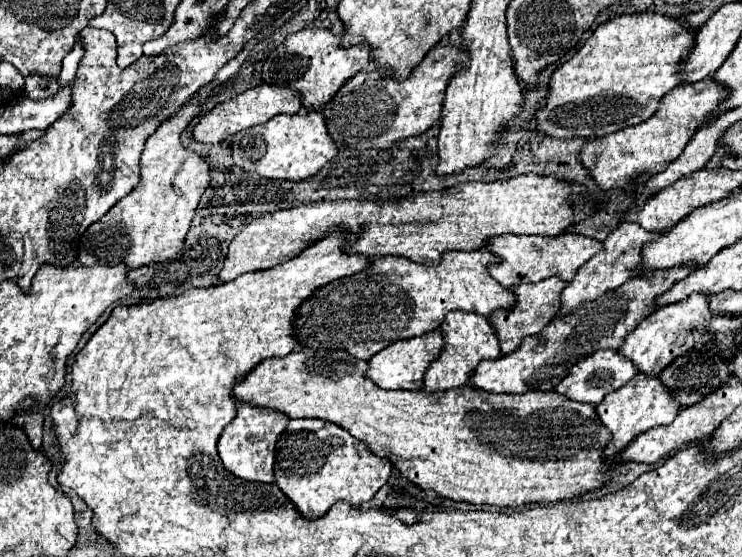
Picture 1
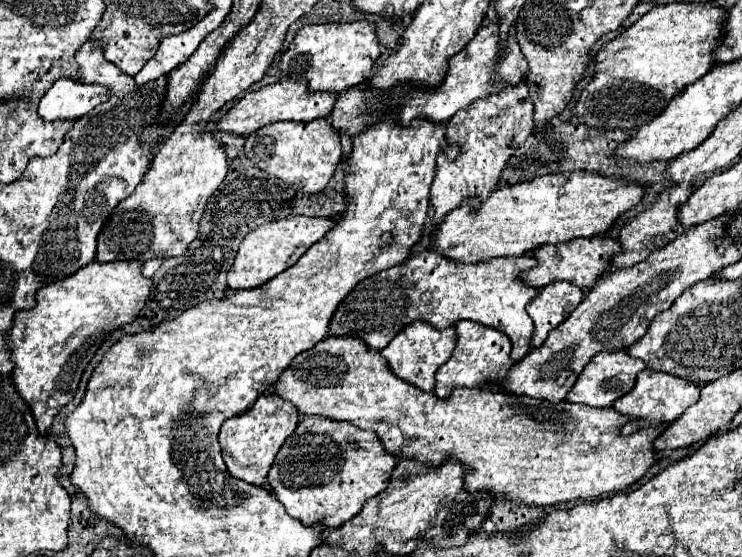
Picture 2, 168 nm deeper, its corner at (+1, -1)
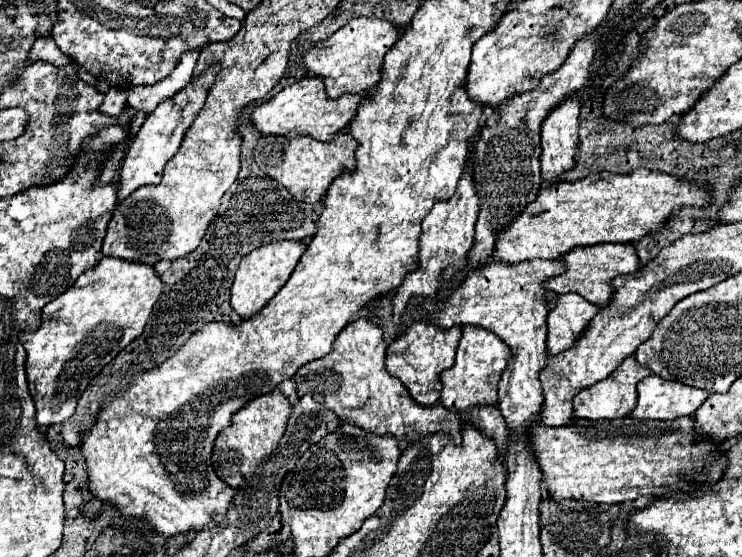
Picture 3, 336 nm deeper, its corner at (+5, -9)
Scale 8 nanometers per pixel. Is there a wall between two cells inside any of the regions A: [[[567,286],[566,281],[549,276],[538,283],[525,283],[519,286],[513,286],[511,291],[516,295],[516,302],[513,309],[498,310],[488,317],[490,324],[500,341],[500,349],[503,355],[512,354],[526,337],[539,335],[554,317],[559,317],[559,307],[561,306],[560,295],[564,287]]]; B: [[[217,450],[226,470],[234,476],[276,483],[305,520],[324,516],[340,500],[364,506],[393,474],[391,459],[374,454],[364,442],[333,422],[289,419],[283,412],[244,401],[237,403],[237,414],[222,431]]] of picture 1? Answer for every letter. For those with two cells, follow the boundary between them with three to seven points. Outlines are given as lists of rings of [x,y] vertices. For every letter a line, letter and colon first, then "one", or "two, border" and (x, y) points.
A: one
B: two, border (289, 419), (275, 444), (272, 471), (275, 482)

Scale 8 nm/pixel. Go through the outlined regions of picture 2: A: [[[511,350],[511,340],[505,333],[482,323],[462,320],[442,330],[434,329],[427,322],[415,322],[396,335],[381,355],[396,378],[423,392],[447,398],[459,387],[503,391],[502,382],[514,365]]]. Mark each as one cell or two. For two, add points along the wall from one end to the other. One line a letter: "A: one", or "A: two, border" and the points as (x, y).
A: two, border (454, 326), (455, 344), (450, 357), (434, 374), (434, 391)

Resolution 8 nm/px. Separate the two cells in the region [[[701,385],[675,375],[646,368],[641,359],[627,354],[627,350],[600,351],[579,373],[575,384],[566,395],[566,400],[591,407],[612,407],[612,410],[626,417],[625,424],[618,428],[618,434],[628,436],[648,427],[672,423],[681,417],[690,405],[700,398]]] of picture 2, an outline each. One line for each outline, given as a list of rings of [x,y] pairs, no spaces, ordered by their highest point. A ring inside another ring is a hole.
[[[627,350],[600,351],[591,358],[583,371],[579,373],[575,384],[566,395],[566,400],[597,408],[611,407],[619,397],[631,391],[637,374],[645,368],[645,363],[641,359],[630,357]]]
[[[645,368],[637,374],[634,387],[631,391],[619,397],[611,405],[612,410],[626,417],[625,424],[618,428],[618,434],[628,436],[636,434],[637,431],[646,430],[648,427],[662,426],[664,423],[672,423],[681,417],[690,405],[694,405],[700,398],[701,385],[689,380],[680,379],[675,375],[653,371]]]

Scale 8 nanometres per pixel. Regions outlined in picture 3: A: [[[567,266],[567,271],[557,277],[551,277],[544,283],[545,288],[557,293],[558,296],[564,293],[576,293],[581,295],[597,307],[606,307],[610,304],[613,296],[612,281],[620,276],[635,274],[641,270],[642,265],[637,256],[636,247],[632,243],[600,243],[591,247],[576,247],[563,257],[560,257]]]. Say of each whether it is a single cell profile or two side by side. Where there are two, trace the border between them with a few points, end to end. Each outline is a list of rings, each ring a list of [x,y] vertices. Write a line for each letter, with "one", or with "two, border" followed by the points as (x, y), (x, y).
A: one

